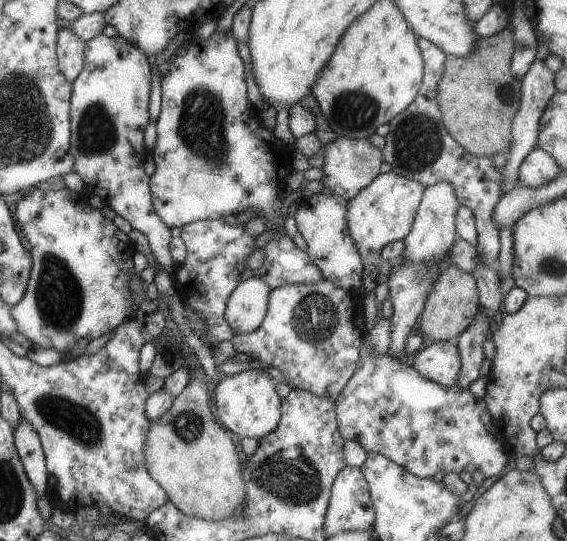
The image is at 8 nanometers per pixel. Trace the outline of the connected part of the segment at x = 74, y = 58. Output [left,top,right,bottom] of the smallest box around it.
[57,29,85,83]

